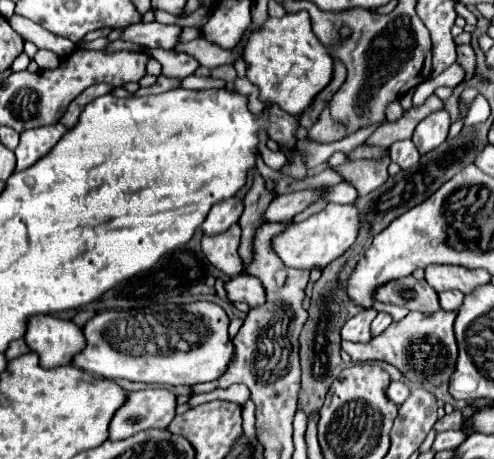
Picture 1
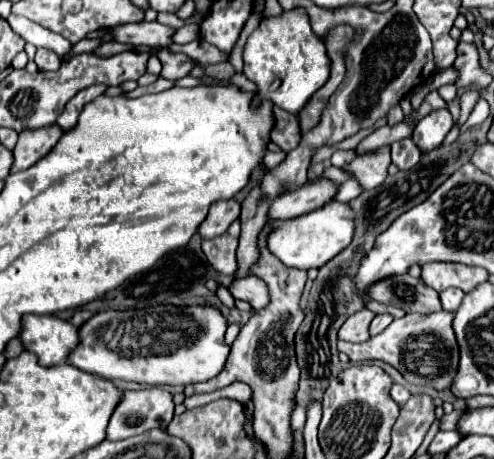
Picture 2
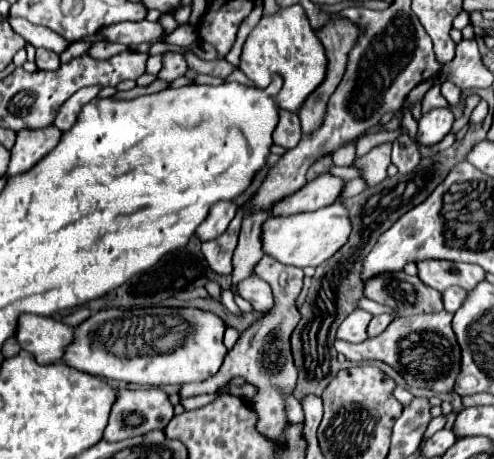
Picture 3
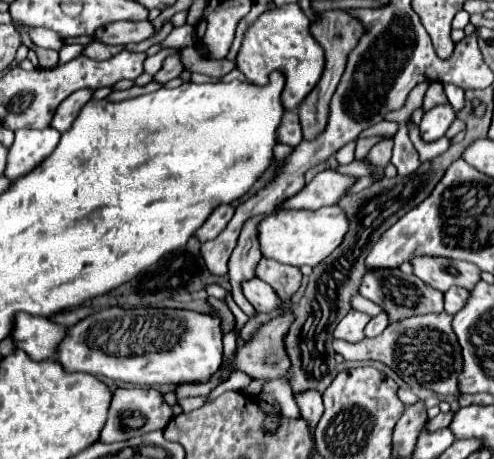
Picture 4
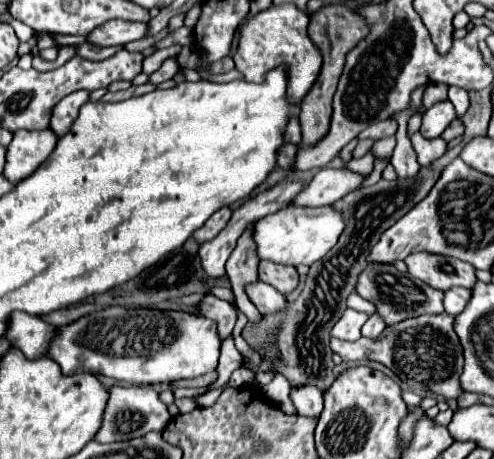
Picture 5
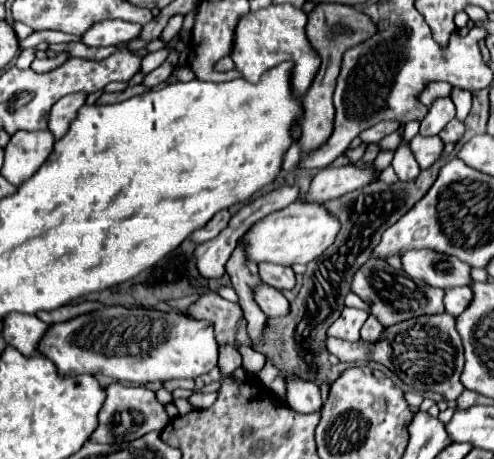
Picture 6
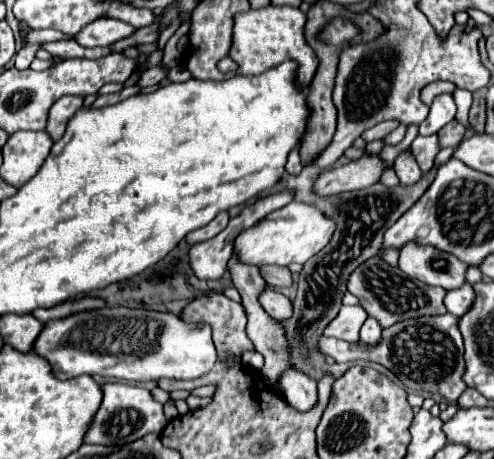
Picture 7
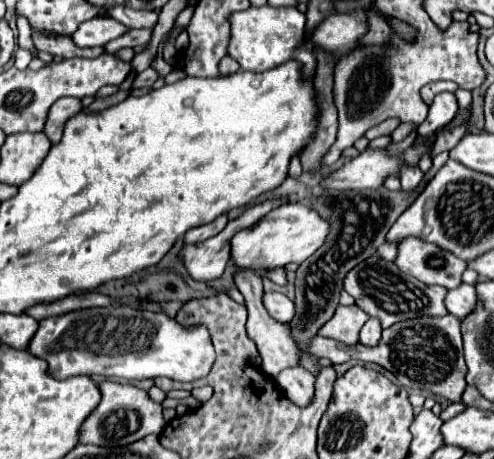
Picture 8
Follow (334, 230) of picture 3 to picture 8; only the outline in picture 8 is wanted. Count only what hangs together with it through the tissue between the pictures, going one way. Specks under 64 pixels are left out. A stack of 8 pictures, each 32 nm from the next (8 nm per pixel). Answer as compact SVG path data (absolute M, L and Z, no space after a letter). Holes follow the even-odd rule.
M284 204L270 210L256 224L238 230L230 240L230 260L238 268L254 268L256 272L264 272L268 268L284 268L288 262L304 262L320 244L324 244L324 236L328 234L328 222L320 220L312 208L304 208L302 204Z

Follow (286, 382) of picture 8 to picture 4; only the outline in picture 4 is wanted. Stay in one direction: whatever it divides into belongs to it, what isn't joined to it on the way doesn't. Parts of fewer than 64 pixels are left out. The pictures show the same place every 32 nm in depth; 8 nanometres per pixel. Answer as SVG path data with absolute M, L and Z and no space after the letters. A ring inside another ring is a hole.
M310 388L310 390L304 390L304 392L294 394L294 400L296 400L298 408L300 408L302 418L306 418L306 420L312 424L312 430L314 430L314 426L318 424L322 412L324 412L324 406L322 406L322 394Z

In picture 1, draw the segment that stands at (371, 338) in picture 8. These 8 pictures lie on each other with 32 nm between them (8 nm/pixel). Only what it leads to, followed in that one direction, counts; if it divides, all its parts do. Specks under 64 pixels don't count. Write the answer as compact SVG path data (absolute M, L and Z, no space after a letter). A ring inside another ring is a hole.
M380 312L380 314L372 320L372 328L370 328L372 336L382 334L390 324L392 324L392 316L390 316L390 314L386 314L386 312Z

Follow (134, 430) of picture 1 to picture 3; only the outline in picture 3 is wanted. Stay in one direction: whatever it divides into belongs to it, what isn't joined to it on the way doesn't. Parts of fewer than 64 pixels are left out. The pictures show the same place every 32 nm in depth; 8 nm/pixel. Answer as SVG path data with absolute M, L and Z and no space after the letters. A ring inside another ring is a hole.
M140 388L140 390L118 390L116 402L110 410L110 420L104 430L106 442L120 442L126 438L134 438L146 434L150 430L164 430L172 420L172 404L168 402L166 392L160 388Z

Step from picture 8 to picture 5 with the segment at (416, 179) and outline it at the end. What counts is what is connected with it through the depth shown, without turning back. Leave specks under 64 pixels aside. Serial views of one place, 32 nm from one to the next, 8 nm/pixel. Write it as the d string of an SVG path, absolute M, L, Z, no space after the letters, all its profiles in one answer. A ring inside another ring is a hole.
M426 85L421 86L414 90L411 96L412 102L410 102L410 108L404 110L392 116L393 119L398 122L398 132L396 132L396 138L398 138L398 144L392 152L392 158L390 158L390 164L394 166L398 178L414 178L420 170L420 164L416 162L416 154L412 150L412 144L410 144L410 138L407 135L407 125L410 117L414 111L422 105L422 96Z

